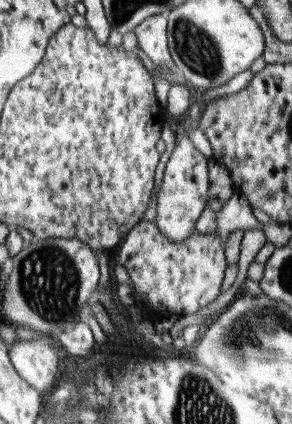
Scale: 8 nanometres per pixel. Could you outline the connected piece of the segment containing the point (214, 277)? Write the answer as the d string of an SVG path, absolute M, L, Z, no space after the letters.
M140 221L131 228L118 247L118 259L128 272L133 292L144 296L148 310L183 314L196 313L218 298L227 264L218 234L192 231L184 241L168 239L156 221Z

